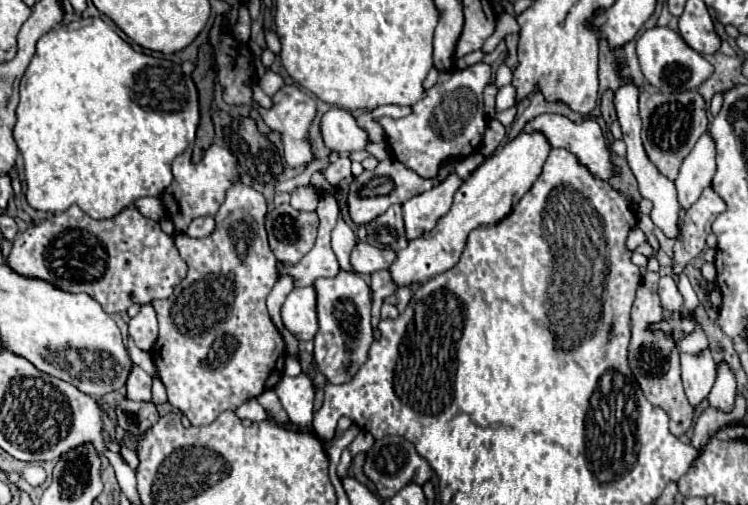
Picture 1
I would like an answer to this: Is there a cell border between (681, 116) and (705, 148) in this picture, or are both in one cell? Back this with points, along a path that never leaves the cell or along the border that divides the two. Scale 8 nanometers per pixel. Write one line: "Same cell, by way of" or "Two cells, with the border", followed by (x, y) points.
Two cells, with the border (675, 182), (680, 173), (680, 166), (682, 166), (684, 158), (692, 151), (698, 138), (708, 130)

